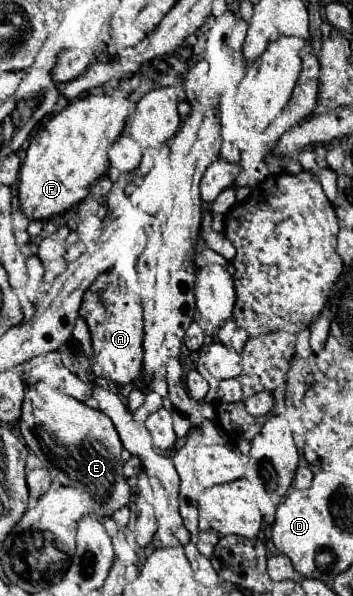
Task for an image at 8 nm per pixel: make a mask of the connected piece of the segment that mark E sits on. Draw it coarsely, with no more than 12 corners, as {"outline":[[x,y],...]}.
{"outline":[[26,388],[22,440],[58,482],[110,516],[130,502],[102,410]]}

